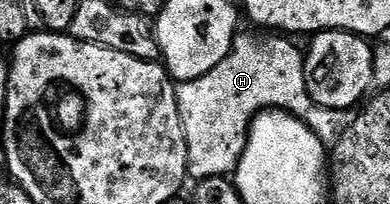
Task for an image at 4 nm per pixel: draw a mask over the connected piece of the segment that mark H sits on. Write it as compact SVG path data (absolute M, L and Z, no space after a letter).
M237 33L224 62L198 79L181 81L177 86L177 110L184 126L185 142L188 146L187 175L194 180L214 176L228 176L237 171L239 160L246 148L250 124L263 110L290 112L306 125L325 144L333 143L342 129L339 111L316 104L308 94L305 57L298 48L284 36L264 40L252 35Z

